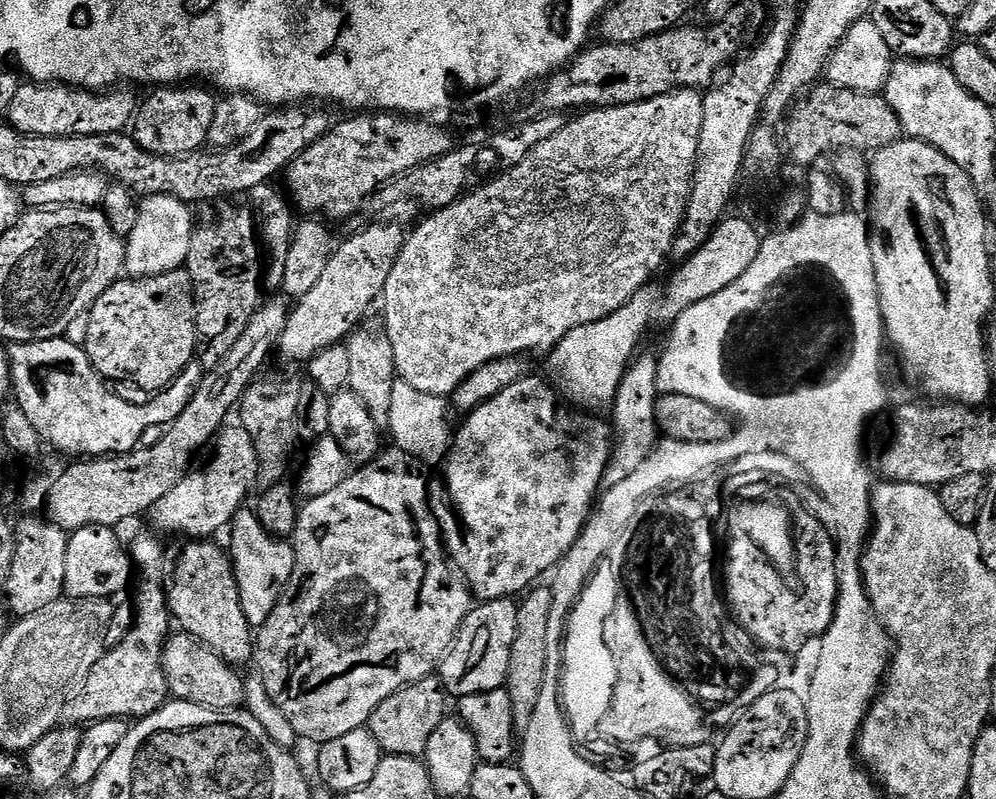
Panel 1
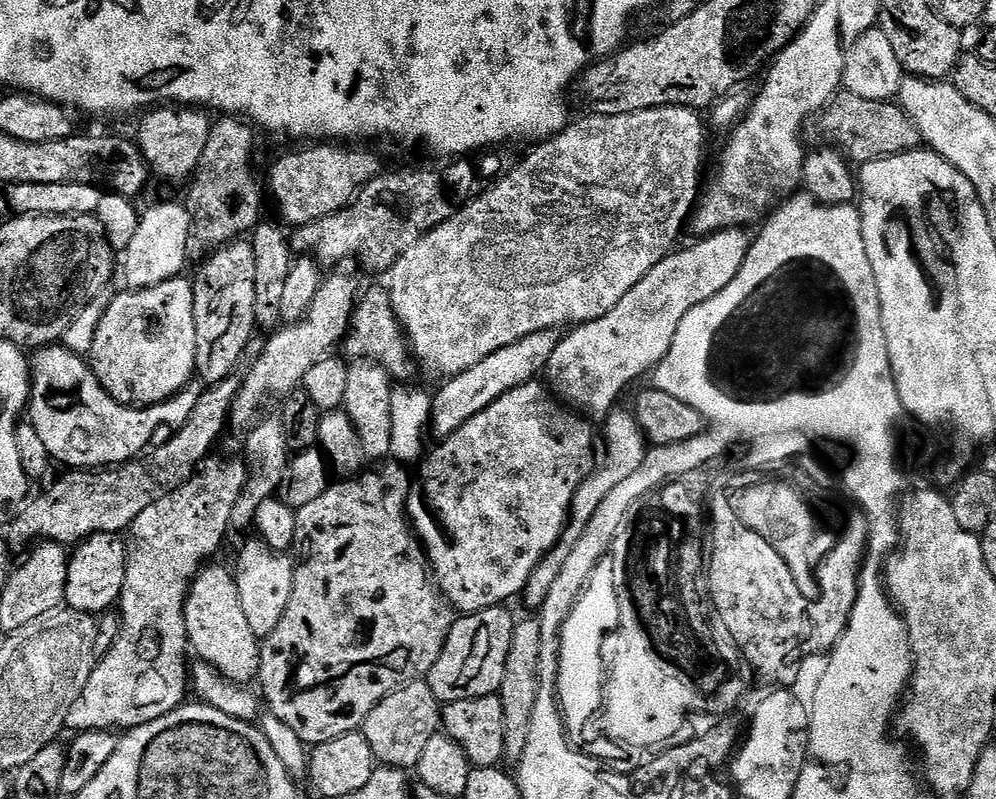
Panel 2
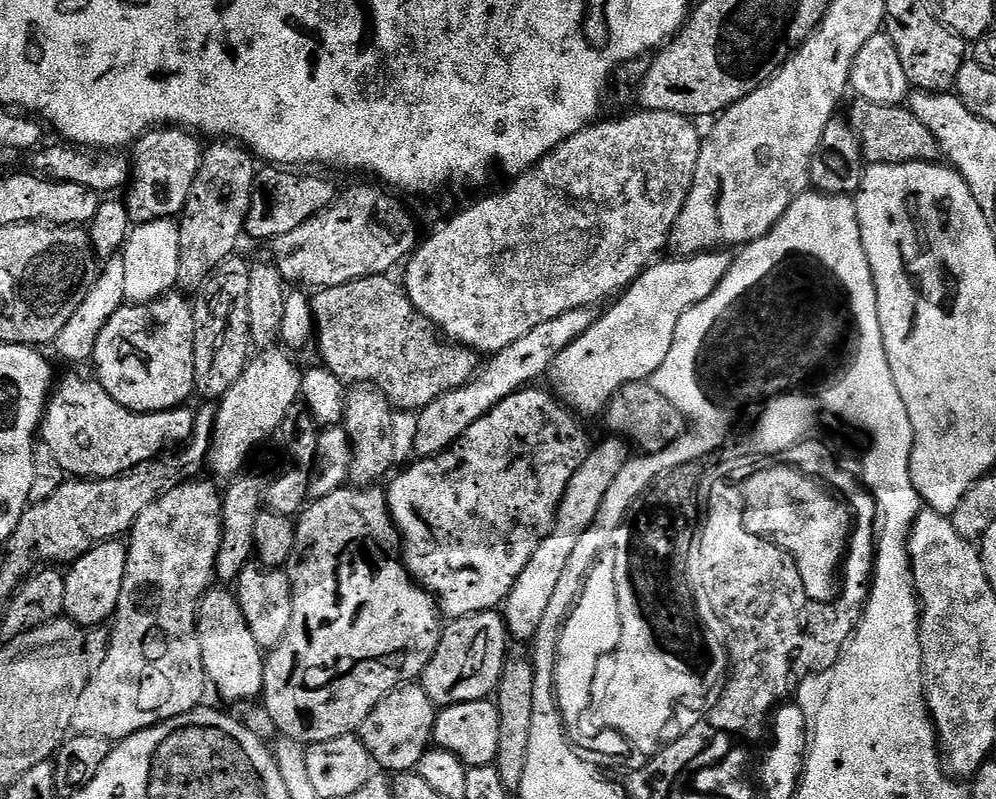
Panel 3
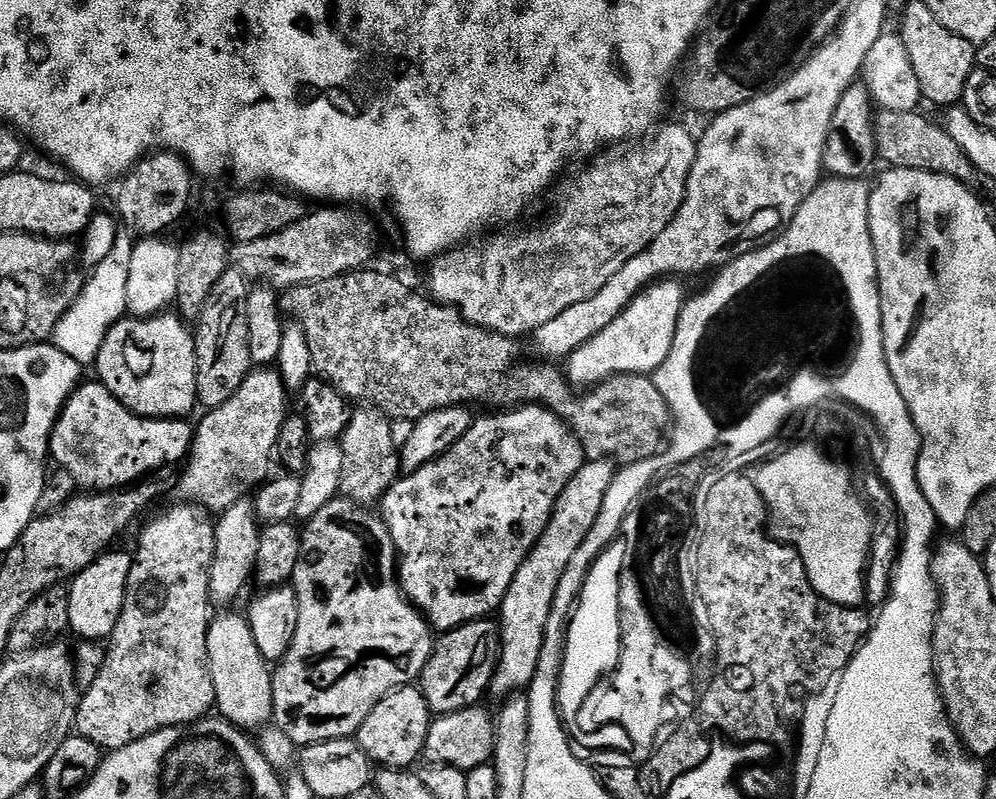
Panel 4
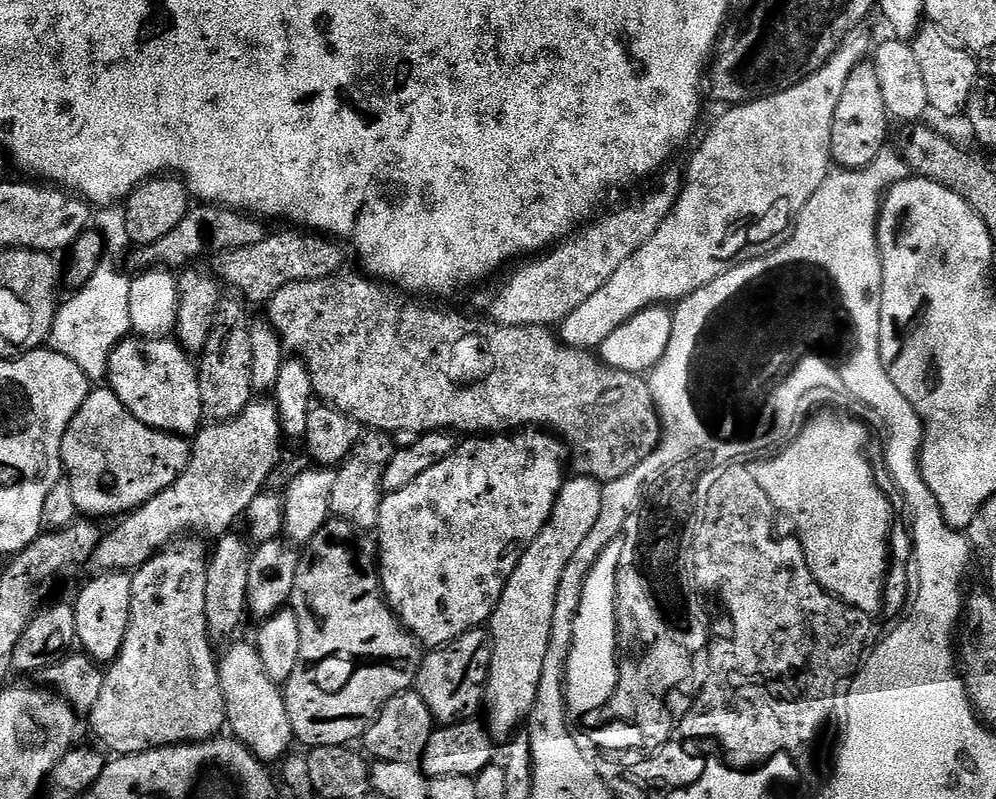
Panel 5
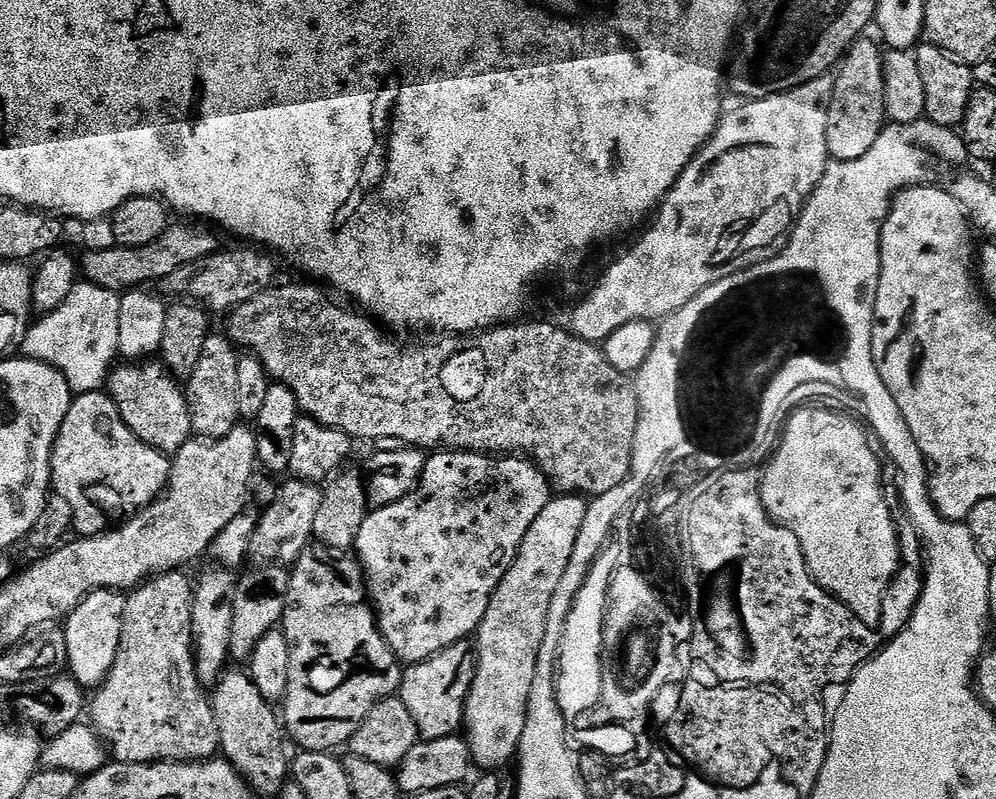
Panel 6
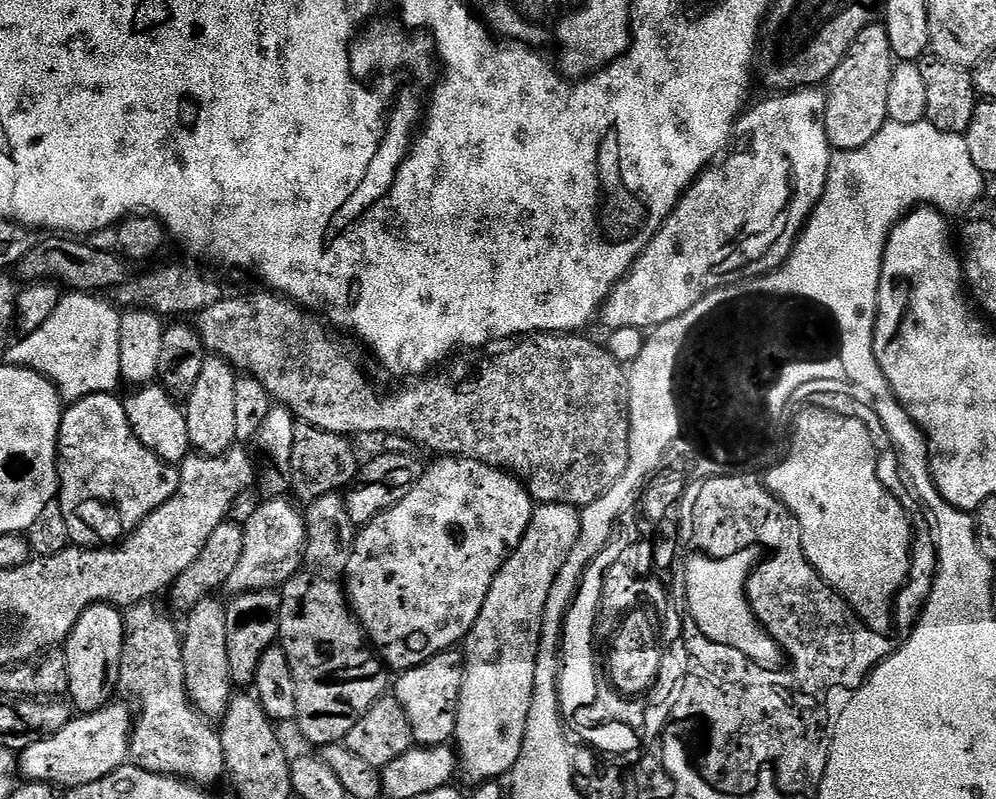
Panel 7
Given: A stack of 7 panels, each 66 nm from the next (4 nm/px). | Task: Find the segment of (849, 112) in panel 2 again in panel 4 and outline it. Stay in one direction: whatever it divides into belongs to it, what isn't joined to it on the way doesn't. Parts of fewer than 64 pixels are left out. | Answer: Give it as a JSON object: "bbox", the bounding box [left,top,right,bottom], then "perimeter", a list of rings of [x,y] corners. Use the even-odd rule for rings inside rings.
{"bbox":[872,110,978,186],"perimeter":[[[880,110],[874,116],[872,134],[876,137],[876,155],[885,160],[888,168],[905,168],[906,170],[926,170],[954,178],[958,182],[972,186],[978,180],[976,168],[966,158],[966,152],[950,138],[943,123],[927,120],[923,111],[902,113],[895,110]]]}

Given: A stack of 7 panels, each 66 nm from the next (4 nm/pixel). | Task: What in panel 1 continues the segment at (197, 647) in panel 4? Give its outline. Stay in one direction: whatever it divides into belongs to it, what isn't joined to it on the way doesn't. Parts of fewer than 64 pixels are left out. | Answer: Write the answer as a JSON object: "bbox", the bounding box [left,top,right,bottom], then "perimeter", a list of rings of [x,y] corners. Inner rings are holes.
{"bbox":[62,426,256,726],"perimeter":[[[225,426],[217,432],[206,455],[162,498],[151,510],[150,519],[164,532],[181,532],[184,538],[212,538],[215,532],[220,532],[231,525],[236,513],[245,507],[244,499],[248,496],[249,486],[254,480],[254,469],[256,466],[254,442],[250,435],[241,426]],[[152,536],[138,537],[130,544],[130,555],[138,573],[135,581],[136,600],[134,599],[136,621],[122,642],[107,649],[98,658],[98,662],[94,662],[94,670],[86,674],[84,685],[68,699],[62,717],[65,725],[87,726],[95,720],[143,718],[164,707],[169,699],[168,683],[164,677],[164,642],[170,635],[168,627],[173,627],[174,624],[169,593],[166,591],[170,560],[168,564],[163,546]]]}

